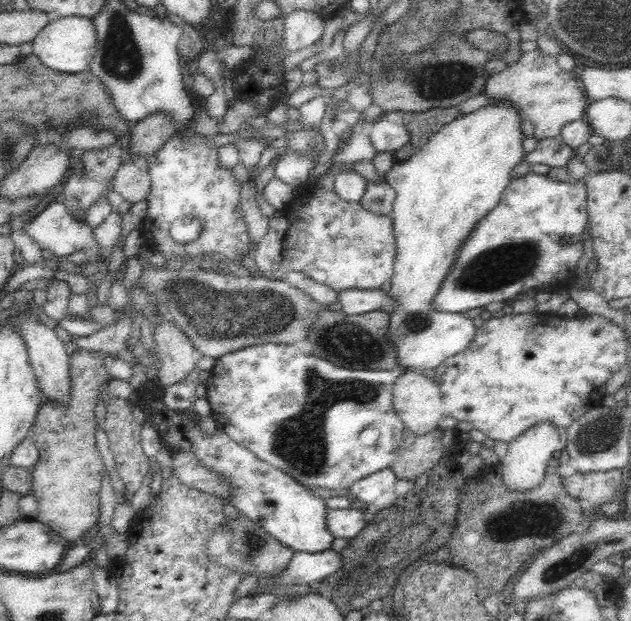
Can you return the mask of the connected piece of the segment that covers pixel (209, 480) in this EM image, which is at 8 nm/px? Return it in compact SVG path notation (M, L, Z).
M191 452L172 454L170 462L172 475L181 482L182 486L194 488L212 495L229 496L230 486L218 480L216 474L206 470L203 464L200 464L197 457Z

